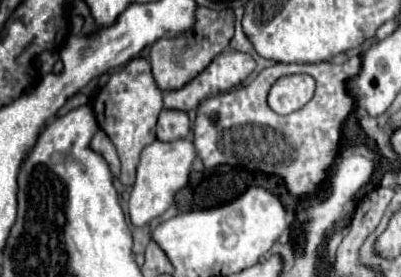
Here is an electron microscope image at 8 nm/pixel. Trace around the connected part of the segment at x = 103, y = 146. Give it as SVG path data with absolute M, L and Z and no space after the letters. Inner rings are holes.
M98 130L98 132L94 134L94 138L92 138L90 146L92 146L92 150L94 150L94 152L98 152L98 154L102 154L102 156L104 156L104 160L108 162L108 166L110 166L112 174L114 174L114 176L118 176L118 174L120 174L120 160L118 160L116 148L114 148L114 144L110 142L108 134L106 134L104 130Z

